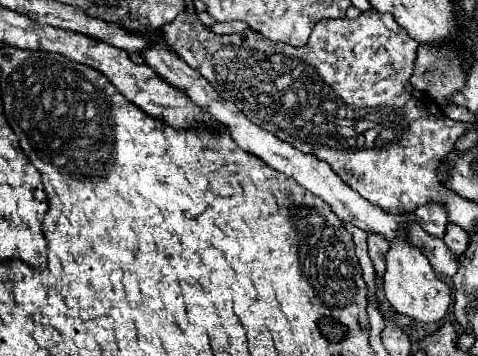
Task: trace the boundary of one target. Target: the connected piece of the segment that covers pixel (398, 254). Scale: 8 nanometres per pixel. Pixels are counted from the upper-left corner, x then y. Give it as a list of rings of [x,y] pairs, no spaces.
[[[399,233],[395,241],[391,241],[383,281],[385,281],[385,297],[397,313],[403,313],[421,323],[435,323],[447,315],[451,303],[451,289],[431,269],[427,257],[417,247],[405,241],[403,233]]]

